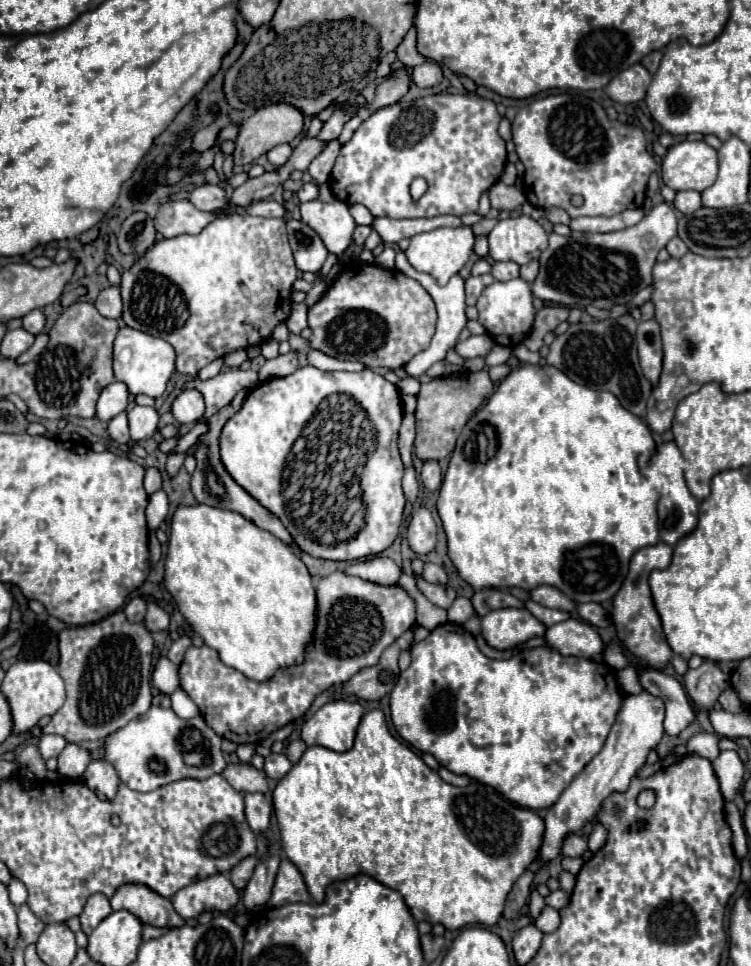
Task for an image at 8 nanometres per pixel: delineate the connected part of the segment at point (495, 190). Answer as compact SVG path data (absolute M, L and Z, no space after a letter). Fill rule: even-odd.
M498 180L492 188L490 188L490 204L496 210L516 210L526 202L526 196L522 190L518 190L516 186L506 186L502 180Z

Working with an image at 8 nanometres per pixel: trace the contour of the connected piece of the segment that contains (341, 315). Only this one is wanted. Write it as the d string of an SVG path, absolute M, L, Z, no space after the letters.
M360 264L360 266L356 266L356 268L344 270L344 272L328 286L328 292L324 294L324 298L322 298L320 302L316 302L316 304L310 308L310 312L308 312L308 328L312 330L310 348L320 350L320 352L324 352L324 354L328 354L328 356L332 356L332 358L338 358L338 360L360 360L360 362L364 362L368 368L386 366L386 368L396 370L396 368L402 368L408 360L412 360L418 352L422 352L422 350L428 348L428 344L430 344L430 340L432 340L432 336L434 336L434 332L436 332L436 318L438 318L438 314L436 314L434 300L432 300L432 296L420 286L420 282L416 282L416 280L412 280L412 278L408 278L408 276L404 276L404 280L396 280L396 272L394 272L394 270L384 270L384 268L378 268L378 266L374 266L374 264Z

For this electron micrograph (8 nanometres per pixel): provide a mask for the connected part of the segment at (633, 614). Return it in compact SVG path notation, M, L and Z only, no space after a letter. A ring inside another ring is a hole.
M664 542L638 550L632 556L630 572L628 572L622 588L618 590L618 594L612 600L612 622L616 626L618 638L628 648L628 652L636 658L636 668L640 668L640 670L642 668L644 670L664 670L666 664L674 656L672 648L668 646L666 636L662 632L662 622L660 622L660 616L654 608L652 592L650 592L650 586L648 586L650 572L668 568L670 560L672 560L672 546L664 544Z

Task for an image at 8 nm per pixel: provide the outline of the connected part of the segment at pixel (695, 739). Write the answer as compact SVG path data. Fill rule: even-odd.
M698 732L688 740L688 754L702 754L708 760L714 760L720 750L718 750L718 736L708 734L708 732Z

